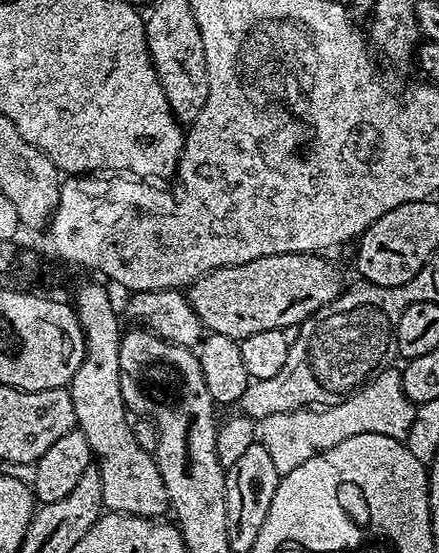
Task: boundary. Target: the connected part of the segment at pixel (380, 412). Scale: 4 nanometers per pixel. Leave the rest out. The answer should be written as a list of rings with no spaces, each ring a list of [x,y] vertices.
[[[398,371],[381,373],[371,384],[366,384],[343,404],[320,407],[318,410],[275,413],[261,420],[261,442],[273,458],[273,466],[282,474],[297,470],[301,462],[309,462],[326,448],[353,438],[353,434],[385,434],[394,440],[406,441],[415,421],[416,405],[403,389],[403,378]]]

